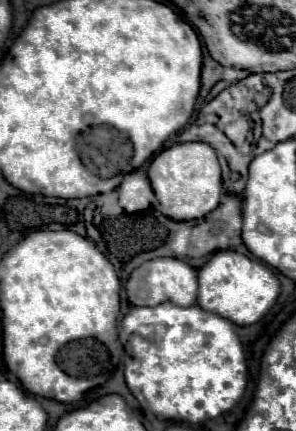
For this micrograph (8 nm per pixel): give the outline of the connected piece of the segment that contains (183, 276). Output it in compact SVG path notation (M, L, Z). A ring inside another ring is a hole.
M154 258L138 266L128 282L126 282L126 292L128 300L134 306L158 306L160 302L172 302L176 306L192 306L196 304L196 294L198 294L198 282L196 282L196 270L188 266L186 262L178 258Z

